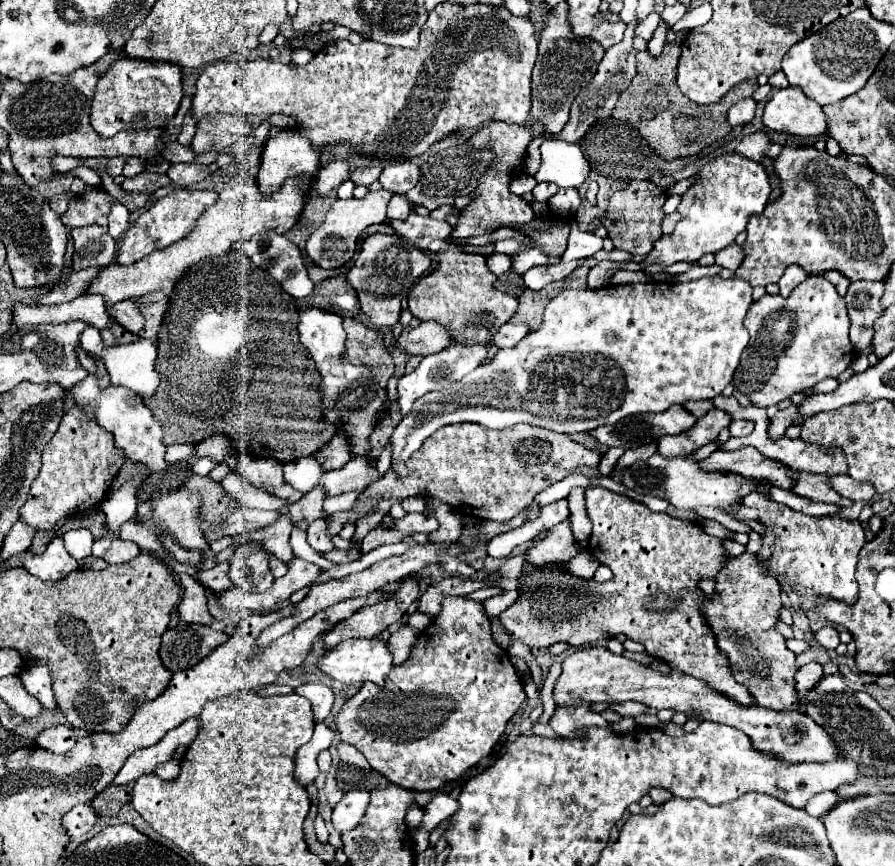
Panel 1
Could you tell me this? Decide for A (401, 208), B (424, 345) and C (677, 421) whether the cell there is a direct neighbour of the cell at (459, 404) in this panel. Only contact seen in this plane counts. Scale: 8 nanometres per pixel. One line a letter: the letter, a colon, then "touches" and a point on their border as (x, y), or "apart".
A: apart
B: apart
C: touches (635, 414)

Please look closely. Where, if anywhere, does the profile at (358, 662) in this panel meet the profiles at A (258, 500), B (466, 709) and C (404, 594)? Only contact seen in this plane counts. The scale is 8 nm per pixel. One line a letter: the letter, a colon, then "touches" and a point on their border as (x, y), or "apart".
A: apart
B: touches (385, 678)
C: touches (348, 639)

